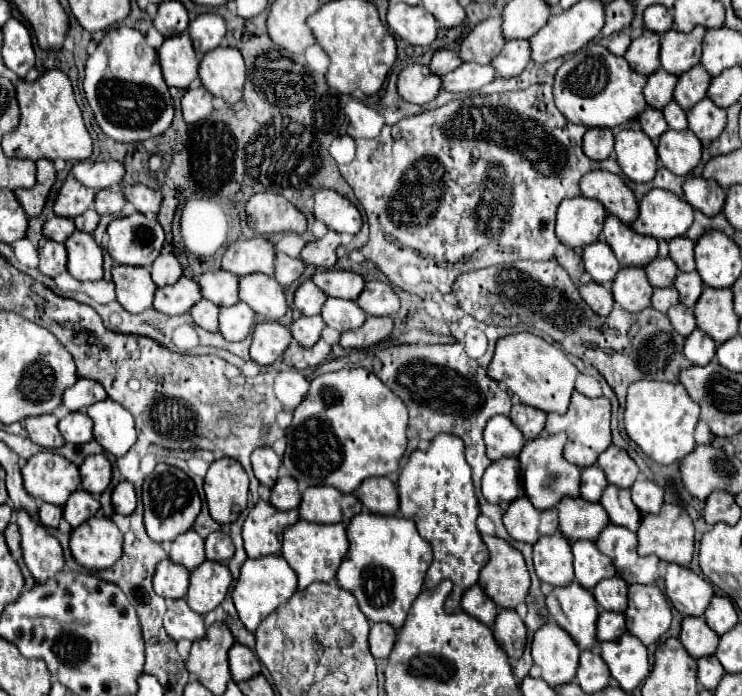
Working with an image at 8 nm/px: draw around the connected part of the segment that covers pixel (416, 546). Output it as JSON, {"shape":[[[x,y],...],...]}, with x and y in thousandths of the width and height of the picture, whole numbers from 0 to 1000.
{"shape":[[[488,734],[477,740],[466,763],[472,789],[453,823],[456,841],[480,858],[485,878],[501,895],[518,892],[539,904],[558,861],[569,849],[571,826],[582,809],[580,780],[566,772],[558,749],[534,740]]]}

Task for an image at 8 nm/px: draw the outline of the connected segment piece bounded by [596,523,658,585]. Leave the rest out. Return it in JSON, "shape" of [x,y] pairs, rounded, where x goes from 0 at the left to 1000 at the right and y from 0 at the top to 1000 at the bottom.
{"shape":[[[825,751],[803,774],[803,786],[825,803],[833,829],[838,829],[846,841],[881,838],[887,832],[887,803],[879,797],[863,800],[857,795],[857,783],[857,766]]]}

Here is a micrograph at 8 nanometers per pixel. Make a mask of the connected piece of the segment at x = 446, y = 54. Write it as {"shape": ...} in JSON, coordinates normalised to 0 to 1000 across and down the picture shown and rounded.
{"shape":[[[596,70],[596,73],[588,73],[585,76],[585,82],[582,82],[582,88],[580,88],[580,102],[585,105],[585,108],[598,108],[598,105],[604,105],[604,102],[609,102],[609,99],[615,99],[617,93],[620,93],[623,88],[617,85],[617,76],[615,73],[601,73],[601,70]]]}

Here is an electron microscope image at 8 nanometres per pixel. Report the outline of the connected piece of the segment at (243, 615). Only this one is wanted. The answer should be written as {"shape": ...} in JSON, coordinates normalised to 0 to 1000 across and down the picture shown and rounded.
{"shape":[[[361,797],[361,800],[348,800],[348,803],[332,803],[332,809],[323,818],[318,843],[313,849],[313,861],[321,875],[323,892],[329,895],[329,901],[334,907],[342,909],[348,895],[353,889],[358,889],[358,884],[364,878],[369,878],[372,872],[385,866],[385,861],[391,861],[391,855],[399,846],[402,846],[399,826],[396,826],[394,815],[385,809],[385,803],[380,797]]]}

